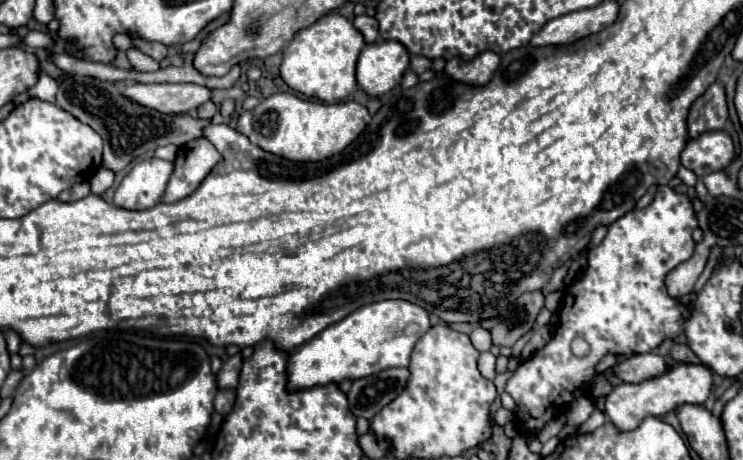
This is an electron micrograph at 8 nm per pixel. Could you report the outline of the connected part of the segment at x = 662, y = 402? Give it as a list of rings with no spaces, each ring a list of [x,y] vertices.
[[[674,361],[658,377],[652,377],[652,379],[636,383],[636,385],[634,383],[620,383],[618,387],[614,387],[612,393],[606,397],[604,411],[620,431],[630,431],[630,429],[636,429],[644,417],[650,417],[650,415],[660,417],[668,411],[674,411],[682,403],[702,405],[708,399],[710,389],[712,389],[712,371],[708,365]]]

